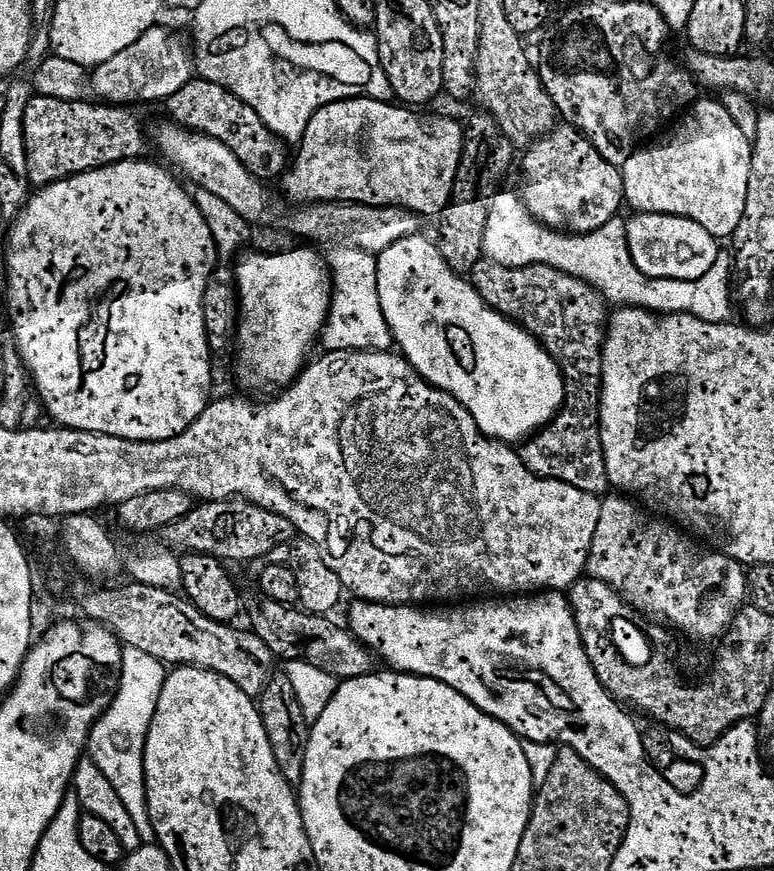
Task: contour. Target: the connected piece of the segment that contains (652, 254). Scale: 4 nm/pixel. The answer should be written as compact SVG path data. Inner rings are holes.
M642 212L627 221L628 245L634 264L642 274L663 280L697 280L714 266L722 254L721 241L698 222L661 212Z

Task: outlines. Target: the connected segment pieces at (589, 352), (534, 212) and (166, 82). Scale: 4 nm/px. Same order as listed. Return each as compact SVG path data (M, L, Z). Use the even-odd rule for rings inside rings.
M487 258L474 266L470 283L495 312L515 320L543 344L559 363L564 379L576 376L580 380L580 384L567 387L569 393L599 396L601 388L596 384L596 376L604 376L604 338L610 308L594 285L550 266L511 268Z
M557 126L548 133L547 136L540 137L535 144L527 149L528 152L524 156L524 192L522 191L522 199L524 204L530 210L530 214L534 219L541 220L548 228L559 228L567 230L573 234L583 234L586 232L593 232L602 226L606 226L606 222L617 219L621 215L620 207L625 207L626 201L624 198L624 174L617 165L606 162L606 158L602 158L602 154L596 147L593 146L592 141L584 135L583 132L576 126Z
M171 28L146 30L134 46L126 46L126 50L114 54L114 58L91 69L91 91L96 91L101 101L113 106L130 106L136 102L152 104L155 100L167 102L194 78L194 56L189 41L180 36L183 35Z

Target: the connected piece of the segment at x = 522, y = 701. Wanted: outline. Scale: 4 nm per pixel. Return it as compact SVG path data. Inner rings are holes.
M484 598L479 602L464 602L459 606L413 606L410 604L378 604L370 600L357 599L356 605L348 612L347 627L377 657L385 660L389 669L397 672L409 672L412 676L425 676L431 680L442 682L454 690L458 690L478 710L495 720L501 720L511 732L525 741L533 740L536 744L556 744L572 748L592 768L610 781L617 789L620 780L616 780L616 712L625 712L625 707L614 698L599 680L584 648L552 648L552 636L548 632L520 632L520 604L513 604L510 598ZM516 664L532 664L532 668L516 668ZM504 668L516 668L516 676L504 676Z

